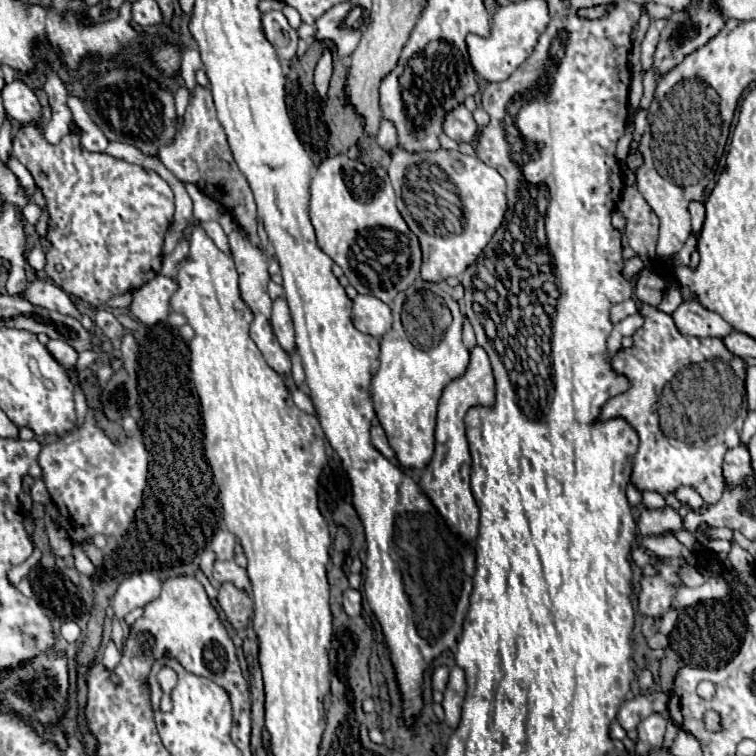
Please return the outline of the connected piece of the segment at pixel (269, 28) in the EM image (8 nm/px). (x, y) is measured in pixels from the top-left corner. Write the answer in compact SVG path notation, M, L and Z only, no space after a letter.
M266 11L262 15L262 31L280 59L290 61L296 55L298 33L288 25L282 11Z

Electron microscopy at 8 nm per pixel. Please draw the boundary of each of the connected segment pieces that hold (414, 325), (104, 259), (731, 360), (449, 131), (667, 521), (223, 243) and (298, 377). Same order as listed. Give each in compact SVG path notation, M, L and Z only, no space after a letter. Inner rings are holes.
M418 279L402 295L404 295L402 305L400 299L394 299L392 303L394 313L392 331L380 339L380 357L378 357L380 367L372 377L370 395L376 415L388 435L390 447L398 455L400 465L422 469L426 467L426 463L434 453L436 407L442 389L446 387L446 383L450 383L454 377L466 371L470 353L462 343L464 315L460 311L458 301L449 291L443 289L440 284ZM444 329L446 333L442 341L434 349L428 349L432 347L434 339L442 335Z
M40 123L22 125L12 143L12 157L32 173L46 199L50 213L46 237L52 243L52 249L46 253L46 273L62 291L90 303L92 307L102 307L110 297L132 293L160 273L164 235L174 215L174 193L156 171L146 171L140 165L114 159L106 153L80 149L78 131L64 135L58 145L50 145L44 139ZM56 265L62 265L62 271L56 271Z
M640 305L644 315L644 325L632 335L634 345L630 349L620 349L612 359L614 369L630 379L630 391L616 395L602 409L602 419L624 417L640 437L640 447L634 457L632 483L644 491L658 491L660 495L672 493L680 485L692 487L706 505L712 505L720 499L726 483L722 475L724 453L740 445L742 423L748 415L746 399L746 373L736 361L742 361L734 355L722 339L710 337L700 339L692 335L682 335L672 319L672 315L656 311L652 305Z
M458 105L450 113L446 113L446 117L442 121L442 129L456 143L460 143L460 141L472 143L478 133L478 127L472 119L472 113L464 105Z
M670 505L662 509L644 509L638 519L638 529L642 535L660 535L662 531L680 531L682 517Z
M206 221L206 223L202 223L202 227L206 229L206 233L212 237L212 241L216 243L216 247L223 251L224 253L230 254L230 245L228 245L228 237L226 237L226 233L224 233L224 229L220 227L220 223L216 223L216 221Z
M295 348L291 353L292 376L298 387L302 387L305 381L305 373L302 366L301 358Z

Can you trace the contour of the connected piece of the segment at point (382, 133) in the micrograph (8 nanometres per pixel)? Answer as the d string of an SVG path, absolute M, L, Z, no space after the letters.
M382 119L382 125L380 125L380 131L376 135L376 141L380 147L384 149L394 149L398 145L398 135L396 135L396 127L392 121L388 119Z

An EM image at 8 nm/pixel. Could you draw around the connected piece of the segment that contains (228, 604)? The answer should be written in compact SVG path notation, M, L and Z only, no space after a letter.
M226 583L220 587L218 601L234 629L240 629L246 625L246 621L252 615L252 599L246 593L242 593L236 587L230 587L230 583Z

